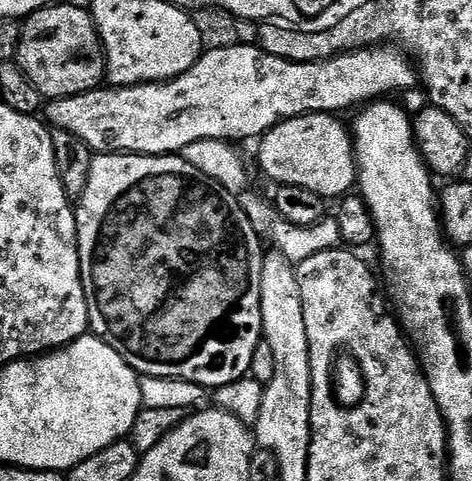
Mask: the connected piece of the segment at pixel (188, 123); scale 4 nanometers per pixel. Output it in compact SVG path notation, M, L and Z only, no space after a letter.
M232 44L233 46L219 46L216 50L208 49L193 64L193 68L189 68L189 72L185 72L181 76L171 78L168 82L146 82L140 86L116 86L114 88L100 88L90 90L89 92L81 92L77 96L65 96L64 98L52 98L45 106L45 122L51 128L65 128L65 132L73 132L73 136L77 136L80 140L85 140L85 144L89 144L89 148L93 152L101 154L174 154L178 155L189 144L193 144L197 140L213 140L221 138L224 140L236 140L235 138L252 138L258 140L267 133L268 130L274 128L277 123L285 121L286 118L296 118L302 114L333 114L338 115L339 110L351 110L362 107L364 104L370 104L386 99L388 96L399 96L402 90L411 90L421 82L421 75L417 69L416 63L410 54L401 46L394 44L380 44L378 46L363 46L359 50L350 50L344 54L338 54L332 58L326 58L320 62L290 62L284 58L277 56L269 56L269 52L259 49L258 45L242 45Z

